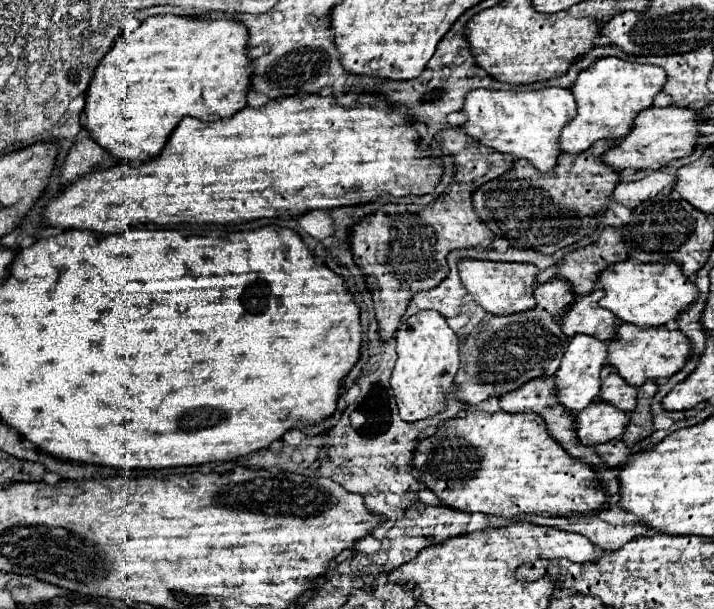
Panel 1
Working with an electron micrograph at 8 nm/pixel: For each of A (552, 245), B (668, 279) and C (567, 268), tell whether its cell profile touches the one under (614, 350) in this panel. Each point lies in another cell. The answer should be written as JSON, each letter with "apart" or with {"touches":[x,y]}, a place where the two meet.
{"A":"apart","B":{"touches":[640,327]},"C":"apart"}

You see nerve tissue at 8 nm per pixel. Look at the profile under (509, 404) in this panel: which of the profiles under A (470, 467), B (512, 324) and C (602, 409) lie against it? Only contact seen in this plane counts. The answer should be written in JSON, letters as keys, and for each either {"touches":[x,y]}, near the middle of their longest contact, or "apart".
{"A":{"touches":[545,426]},"B":{"touches":[525,383]},"C":{"touches":[575,429]}}

